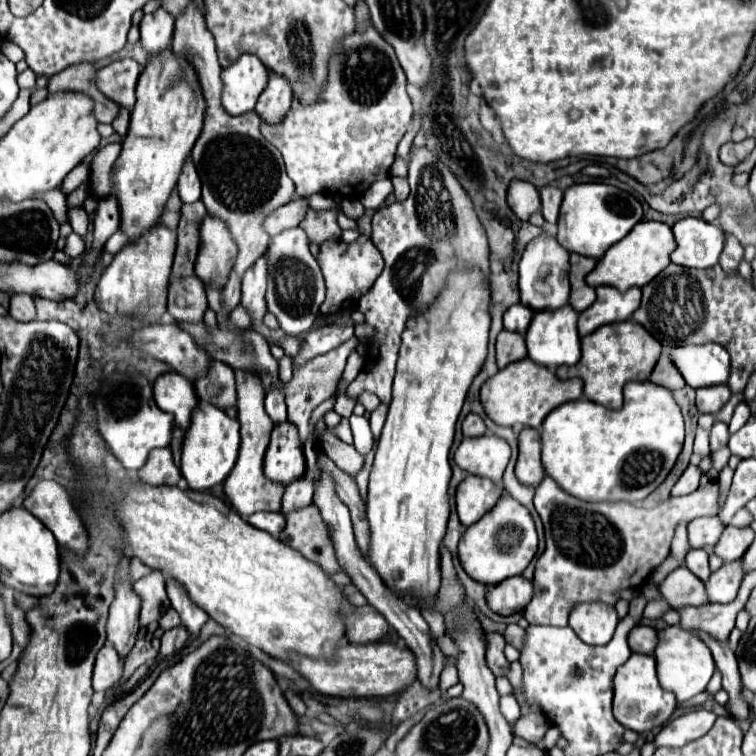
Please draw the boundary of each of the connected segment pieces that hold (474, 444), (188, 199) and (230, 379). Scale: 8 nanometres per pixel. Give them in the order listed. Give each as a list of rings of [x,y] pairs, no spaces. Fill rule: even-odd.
[[[496,435],[466,437],[456,449],[454,461],[470,475],[486,477],[500,485],[504,469],[510,461],[510,447],[504,439]]]
[[[186,157],[186,167],[178,177],[178,193],[182,203],[194,203],[200,199],[200,179],[194,163],[190,163],[190,157]]]
[[[214,361],[208,375],[196,381],[196,393],[200,399],[210,401],[226,415],[236,419],[236,383],[234,383],[234,369]]]

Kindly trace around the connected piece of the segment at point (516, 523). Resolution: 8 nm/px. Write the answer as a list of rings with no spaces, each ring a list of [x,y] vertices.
[[[504,493],[498,503],[474,525],[464,529],[458,543],[458,559],[464,571],[478,583],[496,585],[508,577],[522,575],[538,551],[538,537],[530,511]]]

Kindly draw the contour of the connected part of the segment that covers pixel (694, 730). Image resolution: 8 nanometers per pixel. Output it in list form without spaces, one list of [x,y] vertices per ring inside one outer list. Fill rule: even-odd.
[[[692,709],[674,721],[668,721],[662,731],[656,735],[656,745],[658,747],[682,747],[710,731],[714,725],[716,715],[708,709]]]

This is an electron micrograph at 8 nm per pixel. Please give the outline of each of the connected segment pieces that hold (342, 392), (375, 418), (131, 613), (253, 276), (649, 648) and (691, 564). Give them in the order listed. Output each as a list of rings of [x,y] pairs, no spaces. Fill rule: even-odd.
[[[336,387],[336,403],[334,403],[334,411],[340,415],[340,417],[350,417],[352,415],[352,409],[356,405],[356,399],[350,399],[350,395],[346,395],[346,389],[340,389]]]
[[[380,403],[380,405],[378,405],[378,411],[372,411],[372,413],[370,413],[370,427],[372,427],[372,433],[374,433],[376,439],[380,437],[382,425],[384,425],[384,421],[386,421],[386,413],[388,413],[388,405],[386,405],[386,403]]]
[[[116,581],[116,599],[110,605],[108,617],[108,641],[118,651],[120,659],[126,659],[130,649],[136,643],[138,635],[138,613],[140,613],[140,599],[134,593],[132,585]]]
[[[262,255],[250,271],[246,271],[242,279],[242,305],[250,311],[252,319],[262,319],[266,313],[266,275],[268,275],[268,265],[266,265],[266,255]]]
[[[636,625],[628,635],[628,645],[630,645],[630,651],[634,653],[652,655],[656,649],[656,643],[658,643],[656,629],[646,627],[646,625]]]
[[[690,549],[686,555],[686,567],[702,581],[710,577],[710,567],[708,567],[708,553],[704,549]]]

